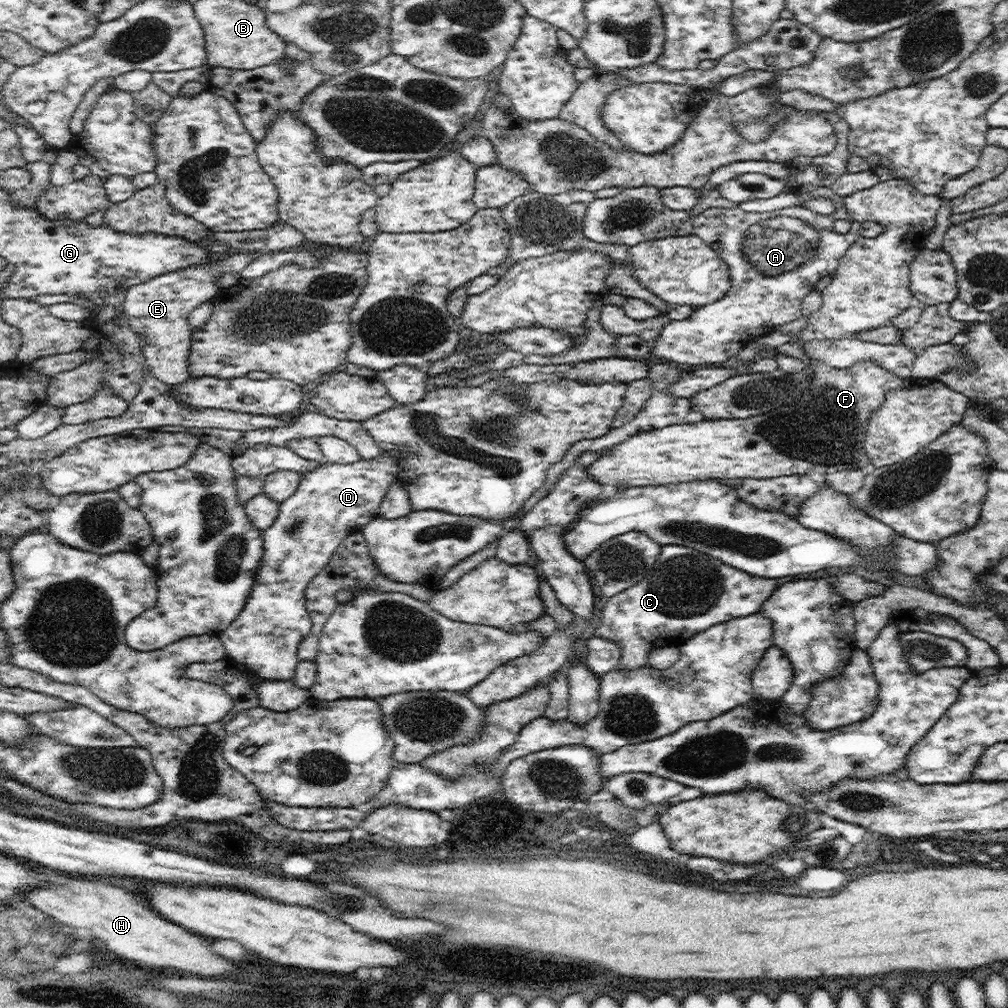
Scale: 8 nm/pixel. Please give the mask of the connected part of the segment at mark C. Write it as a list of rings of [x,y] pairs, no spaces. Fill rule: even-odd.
[[[677,545],[662,547],[655,565],[630,588],[619,592],[606,603],[600,623],[591,627],[596,636],[607,638],[619,644],[622,656],[617,668],[634,670],[648,665],[648,654],[654,648],[663,646],[682,646],[682,643],[696,633],[704,632],[715,624],[728,622],[736,618],[754,615],[762,609],[778,586],[773,578],[754,576],[738,570],[704,552]]]

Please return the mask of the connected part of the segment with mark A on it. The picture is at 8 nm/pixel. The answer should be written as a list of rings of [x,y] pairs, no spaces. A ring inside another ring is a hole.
[[[827,184],[817,187],[814,192],[808,190],[806,193],[801,193],[799,198],[801,204],[798,206],[773,211],[772,214],[746,212],[737,206],[731,209],[709,208],[700,214],[692,215],[692,233],[713,248],[727,264],[731,284],[727,293],[716,302],[694,308],[688,318],[671,320],[666,326],[663,326],[660,338],[651,343],[652,360],[689,365],[726,362],[732,356],[736,356],[736,353],[740,352],[751,340],[769,335],[783,324],[792,322],[803,315],[801,313],[803,299],[815,289],[815,285],[820,279],[836,273],[842,257],[860,236],[861,222],[849,218],[843,197],[833,192]],[[817,196],[825,196],[833,200],[835,209],[832,214],[814,212],[803,203],[804,200],[810,200]],[[835,220],[851,221],[850,230],[845,234],[836,232],[834,230]]]

